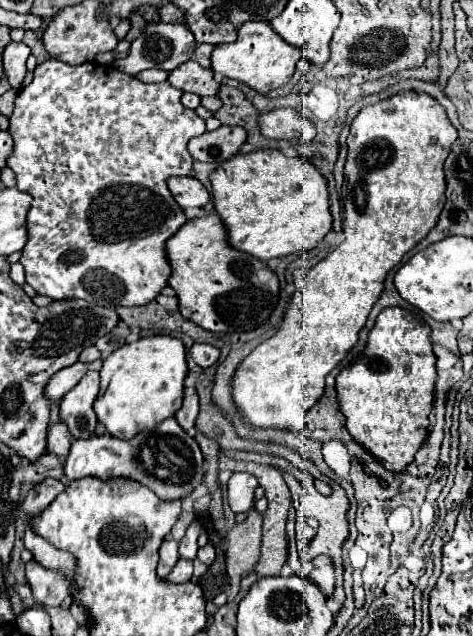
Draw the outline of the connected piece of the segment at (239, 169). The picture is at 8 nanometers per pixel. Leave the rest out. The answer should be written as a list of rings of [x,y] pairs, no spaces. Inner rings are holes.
[[[280,150],[236,154],[210,174],[210,182],[214,208],[230,230],[230,246],[264,262],[312,250],[332,230],[328,182],[302,158],[288,158]]]

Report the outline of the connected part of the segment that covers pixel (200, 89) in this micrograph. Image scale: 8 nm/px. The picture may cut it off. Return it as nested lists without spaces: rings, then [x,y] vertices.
[[[196,60],[184,62],[182,66],[178,66],[178,70],[172,70],[168,82],[182,92],[192,92],[198,96],[218,96],[220,90],[220,82],[214,80],[212,70],[202,68]]]

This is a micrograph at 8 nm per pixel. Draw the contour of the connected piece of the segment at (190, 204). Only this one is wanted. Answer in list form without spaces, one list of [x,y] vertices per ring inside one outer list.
[[[174,176],[168,180],[168,188],[180,208],[204,208],[210,200],[208,190],[192,176]]]

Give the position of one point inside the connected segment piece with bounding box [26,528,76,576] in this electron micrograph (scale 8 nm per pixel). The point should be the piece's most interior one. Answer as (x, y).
(44, 553)

